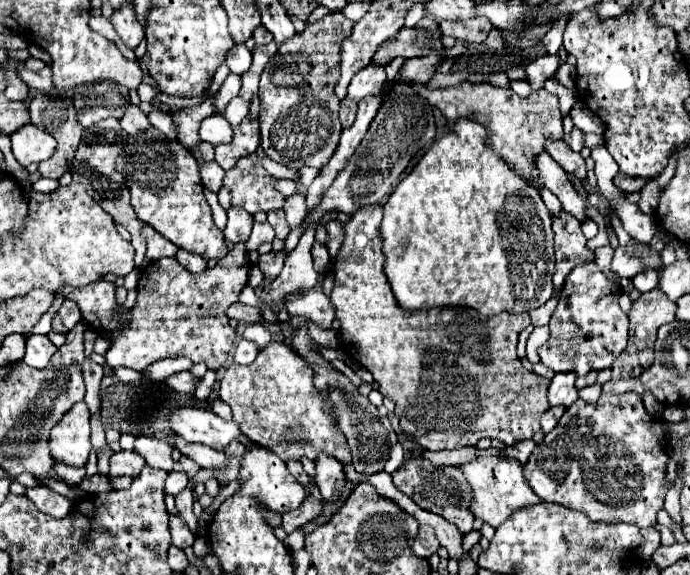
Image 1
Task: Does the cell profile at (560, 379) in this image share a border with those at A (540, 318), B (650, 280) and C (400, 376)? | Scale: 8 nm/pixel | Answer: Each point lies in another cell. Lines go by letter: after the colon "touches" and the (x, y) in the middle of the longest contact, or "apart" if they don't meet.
A: apart
B: apart
C: touches (547, 389)

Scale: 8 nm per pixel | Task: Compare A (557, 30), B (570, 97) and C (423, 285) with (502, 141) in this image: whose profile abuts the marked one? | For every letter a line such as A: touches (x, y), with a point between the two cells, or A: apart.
A: apart
B: touches (559, 105)
C: touches (497, 152)

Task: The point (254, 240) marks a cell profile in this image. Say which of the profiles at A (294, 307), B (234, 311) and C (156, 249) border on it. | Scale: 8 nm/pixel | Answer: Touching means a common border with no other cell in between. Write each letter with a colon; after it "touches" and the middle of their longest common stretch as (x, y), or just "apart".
A: apart
B: apart
C: apart

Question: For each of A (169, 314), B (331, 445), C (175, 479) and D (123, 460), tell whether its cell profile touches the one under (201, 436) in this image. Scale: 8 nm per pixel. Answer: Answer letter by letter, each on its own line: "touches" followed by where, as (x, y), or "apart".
A: apart
B: touches (238, 425)
C: apart
D: apart

